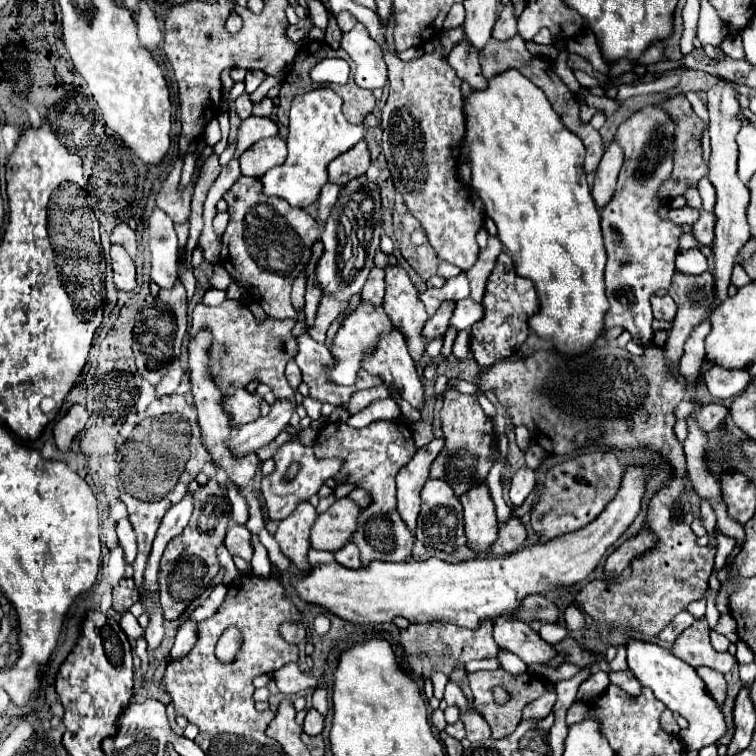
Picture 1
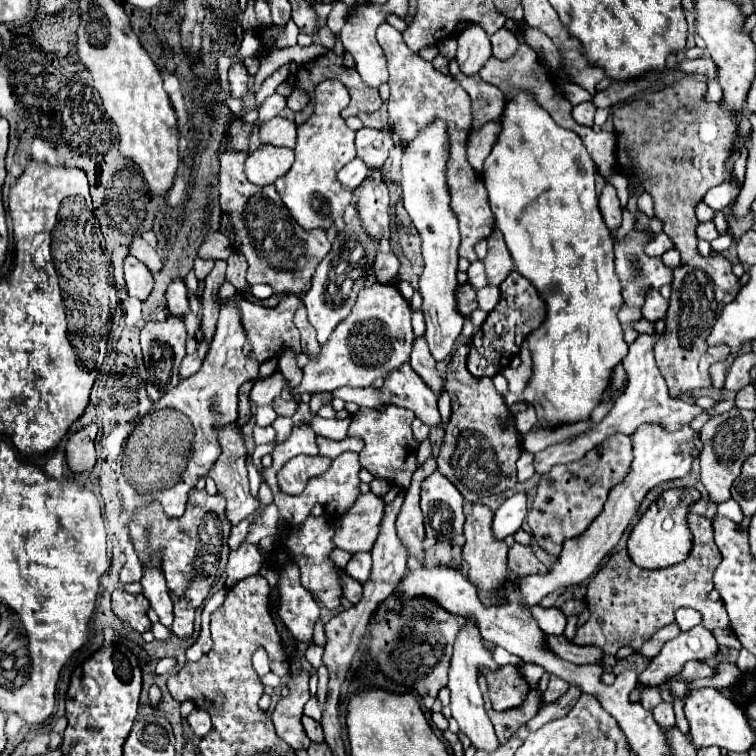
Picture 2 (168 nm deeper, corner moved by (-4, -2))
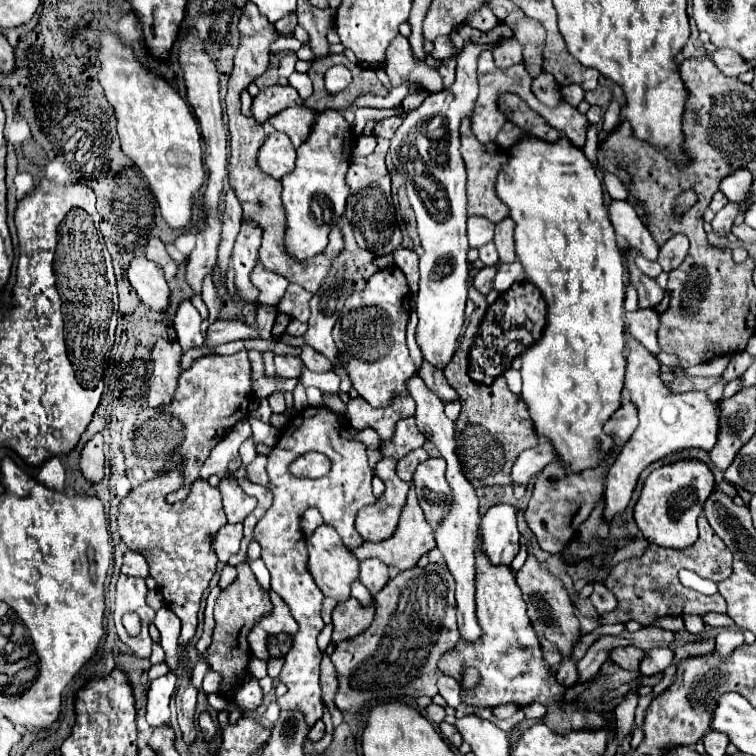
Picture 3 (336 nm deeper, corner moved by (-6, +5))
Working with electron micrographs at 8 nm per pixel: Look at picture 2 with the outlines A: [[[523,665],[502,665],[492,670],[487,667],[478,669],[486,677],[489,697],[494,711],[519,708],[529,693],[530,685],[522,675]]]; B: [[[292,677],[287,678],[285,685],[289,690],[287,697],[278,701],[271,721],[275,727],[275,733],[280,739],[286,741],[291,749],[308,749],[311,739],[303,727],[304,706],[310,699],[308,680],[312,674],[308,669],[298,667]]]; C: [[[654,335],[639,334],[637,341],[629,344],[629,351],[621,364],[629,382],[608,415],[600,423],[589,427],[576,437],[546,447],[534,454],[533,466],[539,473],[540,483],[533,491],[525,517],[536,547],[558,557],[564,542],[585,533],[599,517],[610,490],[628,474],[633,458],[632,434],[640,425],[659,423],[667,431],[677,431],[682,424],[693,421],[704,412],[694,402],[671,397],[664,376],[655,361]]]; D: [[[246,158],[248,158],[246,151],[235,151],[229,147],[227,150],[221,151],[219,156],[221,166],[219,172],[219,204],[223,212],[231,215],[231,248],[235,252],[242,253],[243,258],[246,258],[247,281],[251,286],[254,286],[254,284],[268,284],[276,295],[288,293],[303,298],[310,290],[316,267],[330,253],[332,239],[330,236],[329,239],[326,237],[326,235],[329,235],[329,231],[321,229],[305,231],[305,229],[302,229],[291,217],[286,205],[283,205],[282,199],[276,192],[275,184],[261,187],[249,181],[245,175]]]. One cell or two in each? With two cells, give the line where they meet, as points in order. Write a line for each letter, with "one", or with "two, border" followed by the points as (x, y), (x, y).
A: one
B: one
C: two, border (630, 436), (623, 432), (615, 432), (590, 448), (577, 460), (558, 463), (541, 475)
D: one

